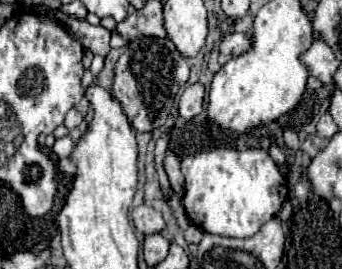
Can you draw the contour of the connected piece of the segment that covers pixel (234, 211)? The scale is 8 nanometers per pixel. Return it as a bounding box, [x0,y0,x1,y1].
[181,148,289,238]

